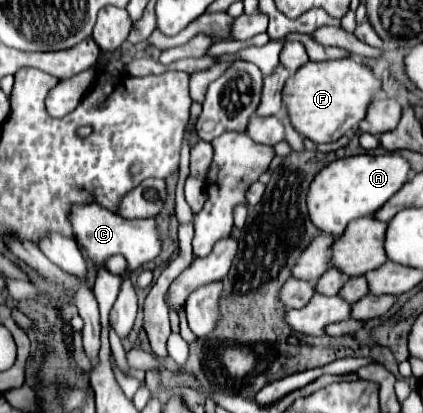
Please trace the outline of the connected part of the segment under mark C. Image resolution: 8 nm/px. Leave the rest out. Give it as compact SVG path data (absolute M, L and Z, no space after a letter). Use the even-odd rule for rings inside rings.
M78 206L74 208L72 216L70 216L70 222L72 222L72 228L78 236L78 242L80 246L86 250L86 254L90 256L92 262L96 264L102 264L106 258L110 256L124 256L126 262L128 262L128 276L138 270L142 264L146 262L152 262L160 256L162 252L162 238L160 238L160 232L158 232L158 224L154 218L146 218L146 220L126 220L122 218L120 214L114 214L102 206Z

